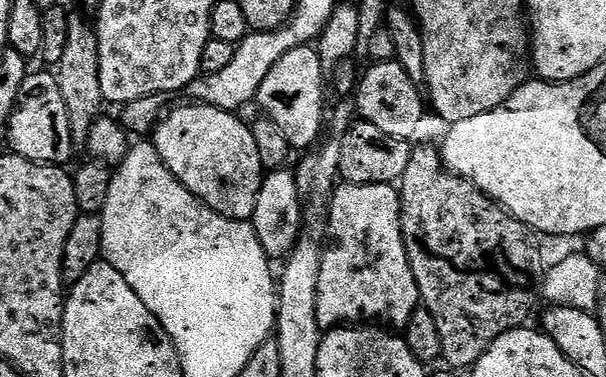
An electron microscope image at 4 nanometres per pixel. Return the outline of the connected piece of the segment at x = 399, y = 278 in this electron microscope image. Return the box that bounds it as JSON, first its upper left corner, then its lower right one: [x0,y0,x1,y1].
[316,184,420,331]

